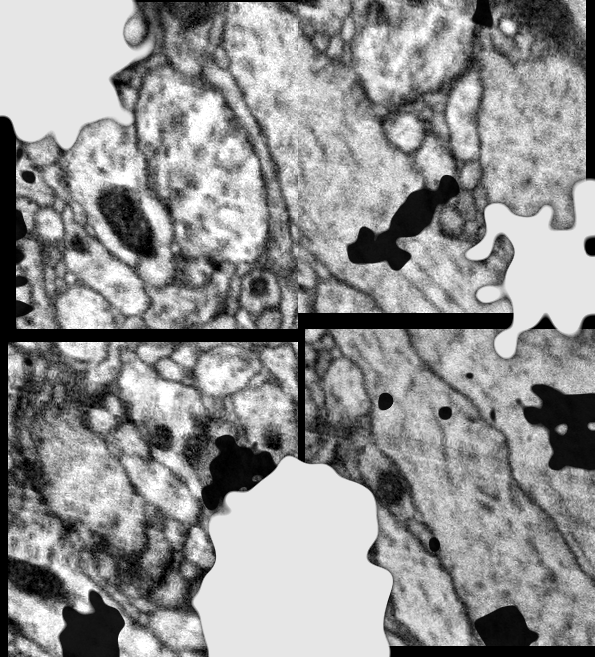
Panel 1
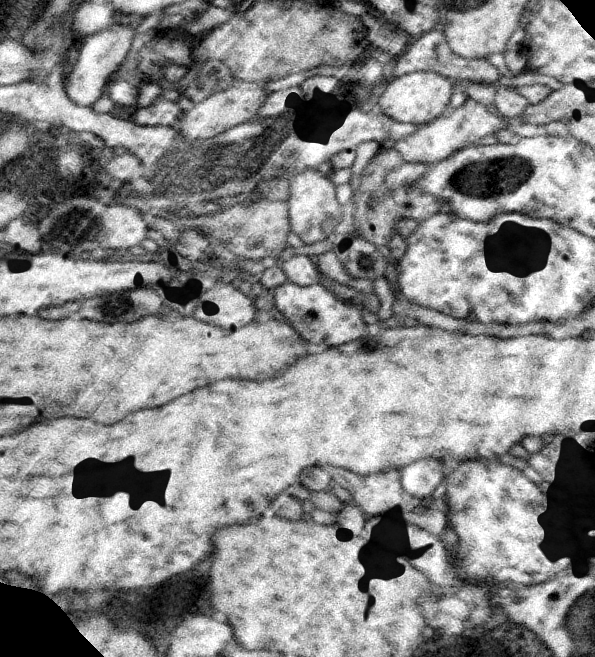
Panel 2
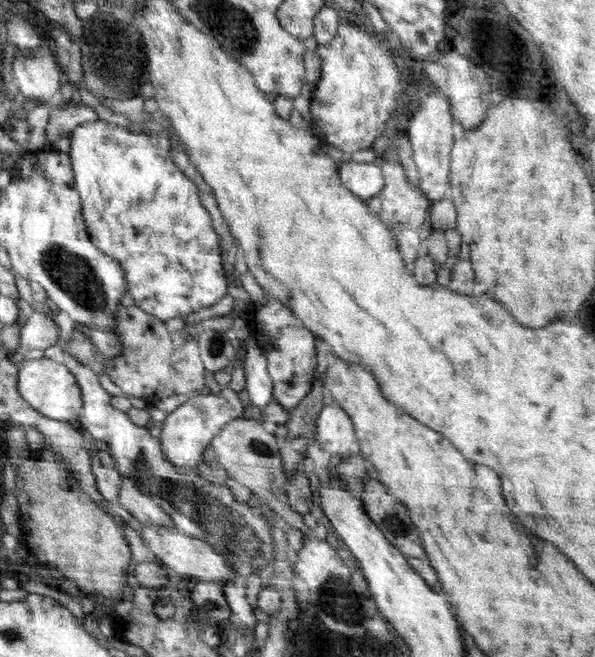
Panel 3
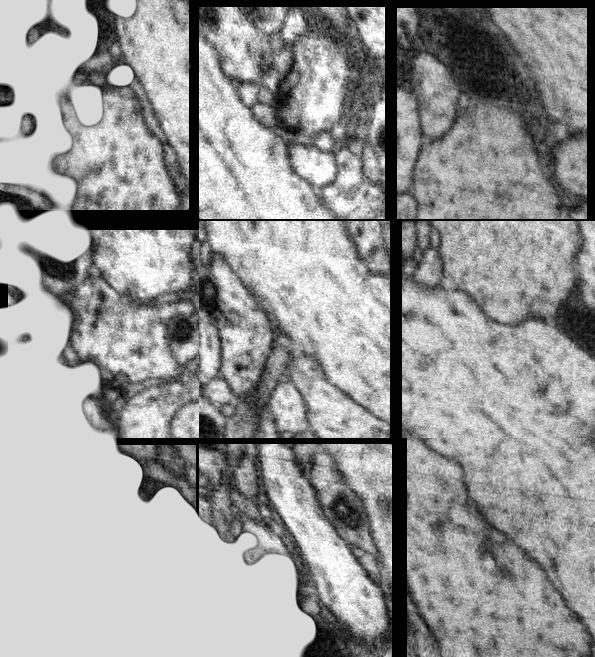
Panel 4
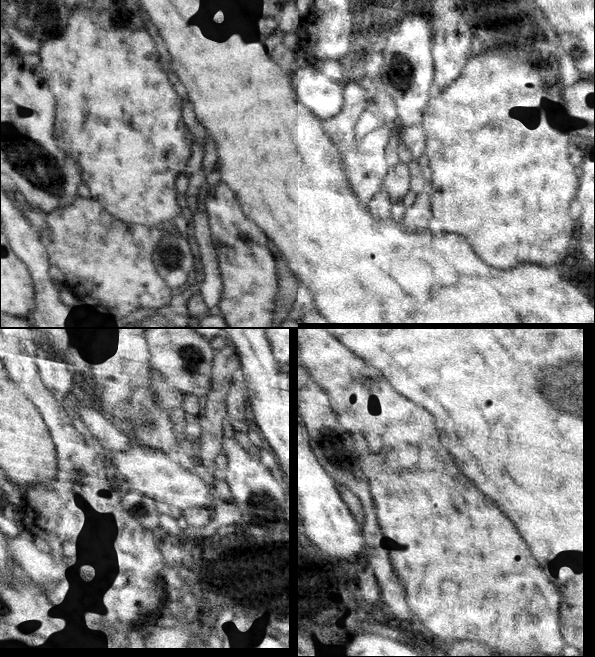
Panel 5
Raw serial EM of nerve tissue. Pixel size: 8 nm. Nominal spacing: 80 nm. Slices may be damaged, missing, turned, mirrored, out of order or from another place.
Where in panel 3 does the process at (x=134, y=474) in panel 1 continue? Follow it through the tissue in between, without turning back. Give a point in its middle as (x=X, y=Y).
(x=192, y=558)

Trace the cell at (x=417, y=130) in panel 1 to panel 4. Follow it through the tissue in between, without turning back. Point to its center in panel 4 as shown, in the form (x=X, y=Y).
(x=319, y=167)

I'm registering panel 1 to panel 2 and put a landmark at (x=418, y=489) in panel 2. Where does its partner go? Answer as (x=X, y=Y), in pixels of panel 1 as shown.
(x=412, y=128)

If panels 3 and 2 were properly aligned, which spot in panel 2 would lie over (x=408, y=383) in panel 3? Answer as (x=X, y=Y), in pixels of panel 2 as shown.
(x=229, y=399)

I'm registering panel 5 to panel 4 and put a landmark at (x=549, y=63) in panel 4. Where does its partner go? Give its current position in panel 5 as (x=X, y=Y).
(x=561, y=1)

